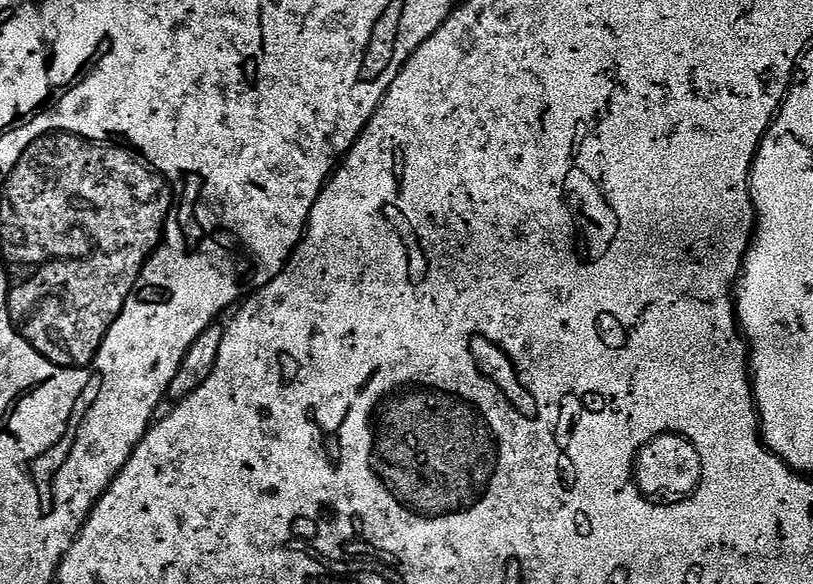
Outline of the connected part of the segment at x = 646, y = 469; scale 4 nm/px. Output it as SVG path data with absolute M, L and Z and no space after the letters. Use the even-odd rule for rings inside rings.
M664 428L664 432L648 436L648 440L632 452L632 457L636 459L636 485L651 508L684 508L684 504L692 504L704 489L704 460L688 460L688 432L680 432L680 428Z

